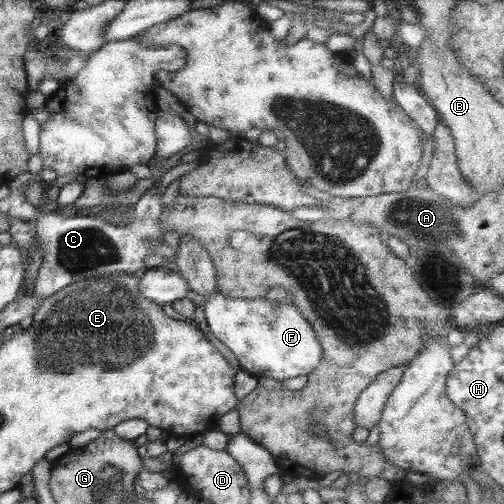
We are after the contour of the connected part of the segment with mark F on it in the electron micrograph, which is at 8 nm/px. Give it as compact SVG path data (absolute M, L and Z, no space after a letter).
M207 294L203 299L203 314L210 336L217 338L225 348L233 352L241 372L245 371L258 379L260 376L273 380L287 380L295 376L305 376L315 370L321 360L321 345L311 324L299 314L291 302L286 299L283 303L271 305L265 297L245 299L224 297L219 294Z

